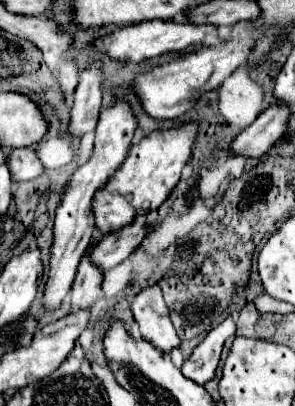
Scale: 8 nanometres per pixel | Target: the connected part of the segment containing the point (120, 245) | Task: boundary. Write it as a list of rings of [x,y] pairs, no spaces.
[[[136,217],[132,225],[126,225],[118,233],[104,235],[102,241],[94,249],[90,249],[88,257],[98,269],[106,273],[108,269],[122,263],[142,243],[146,233],[148,233],[148,219]]]

